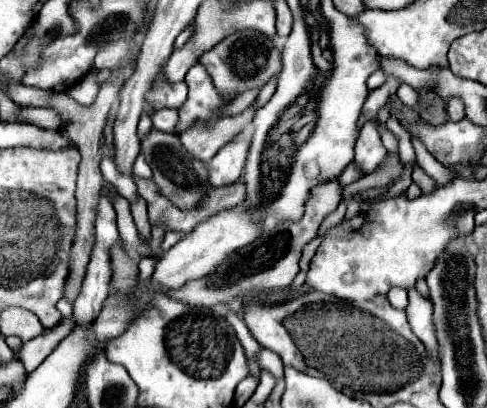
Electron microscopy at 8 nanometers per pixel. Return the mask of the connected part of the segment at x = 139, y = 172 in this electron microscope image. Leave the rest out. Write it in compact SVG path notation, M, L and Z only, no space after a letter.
M142 153L138 155L134 162L133 177L136 179L152 179L152 169L150 169L150 166L146 163Z

